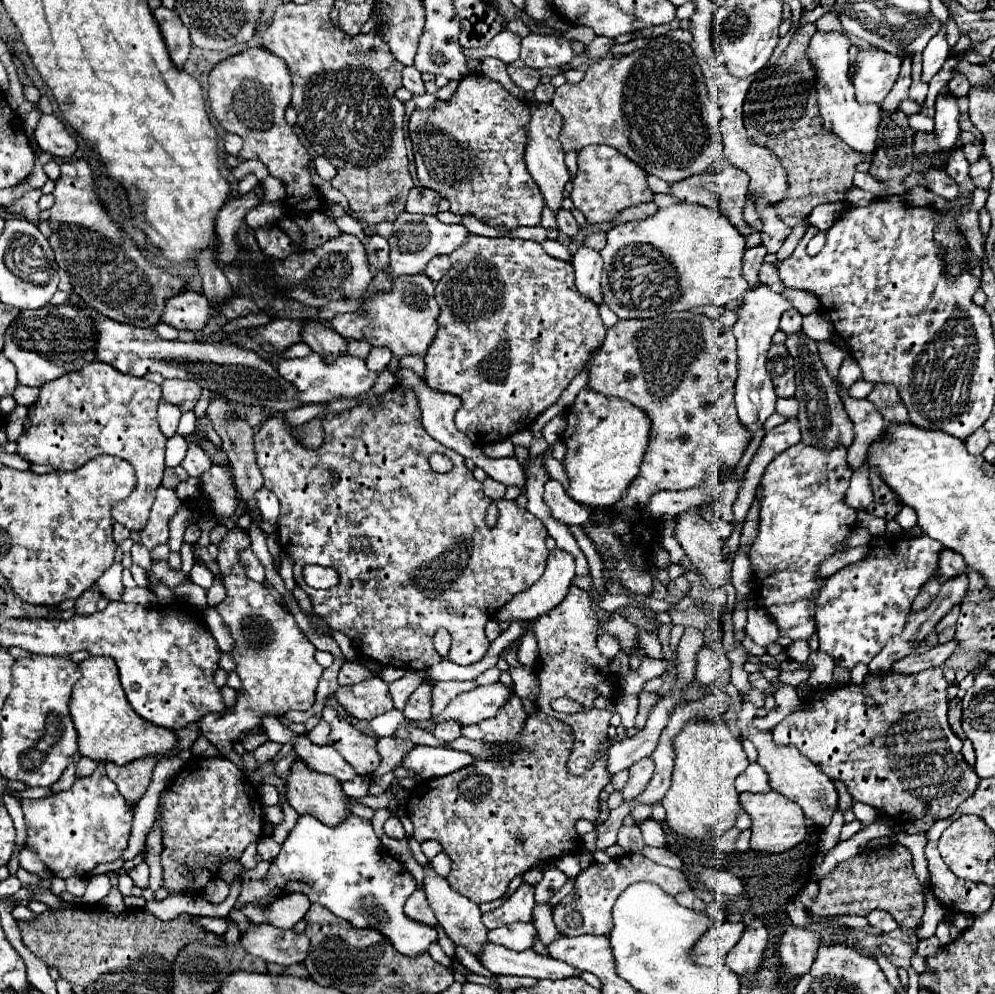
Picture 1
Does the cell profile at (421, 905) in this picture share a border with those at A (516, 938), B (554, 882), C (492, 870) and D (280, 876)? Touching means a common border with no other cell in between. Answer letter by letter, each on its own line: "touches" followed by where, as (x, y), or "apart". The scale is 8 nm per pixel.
A: apart
B: apart
C: apart
D: touches (413, 918)

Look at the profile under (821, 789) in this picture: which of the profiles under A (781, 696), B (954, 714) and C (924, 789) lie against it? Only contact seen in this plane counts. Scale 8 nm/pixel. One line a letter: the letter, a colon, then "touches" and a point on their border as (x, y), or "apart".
A: touches (761, 727)
B: apart
C: touches (801, 754)

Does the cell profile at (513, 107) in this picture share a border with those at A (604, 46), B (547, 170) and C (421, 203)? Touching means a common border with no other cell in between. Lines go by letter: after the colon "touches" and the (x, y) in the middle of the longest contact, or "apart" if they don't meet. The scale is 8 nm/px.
A: apart
B: touches (525, 159)
C: touches (429, 189)

